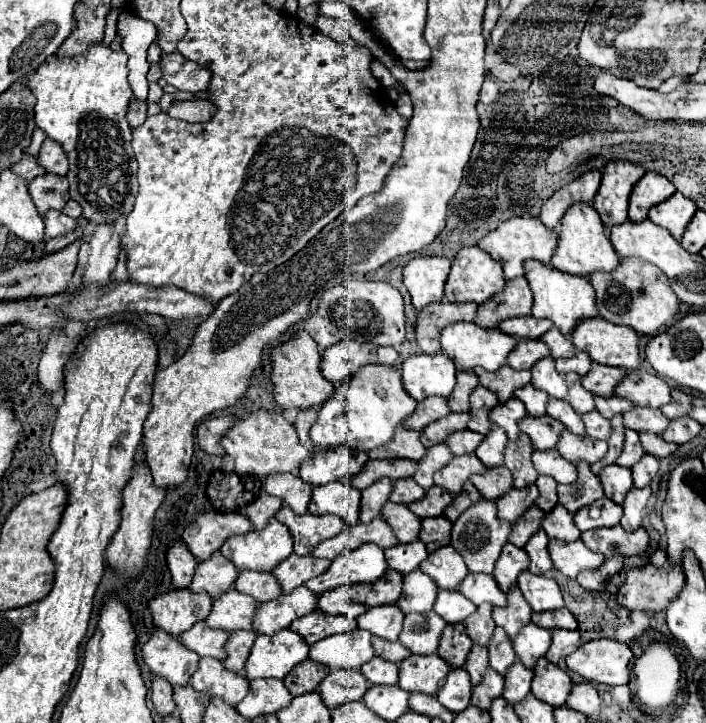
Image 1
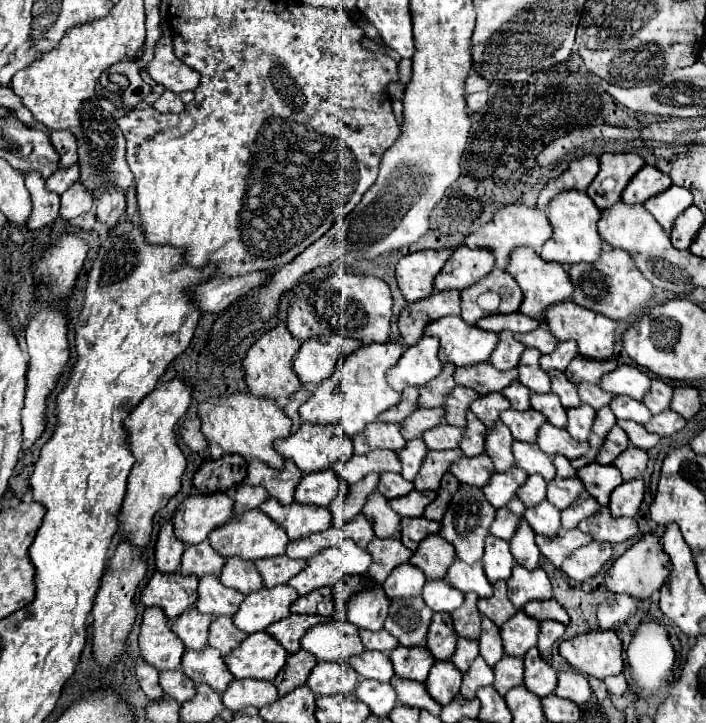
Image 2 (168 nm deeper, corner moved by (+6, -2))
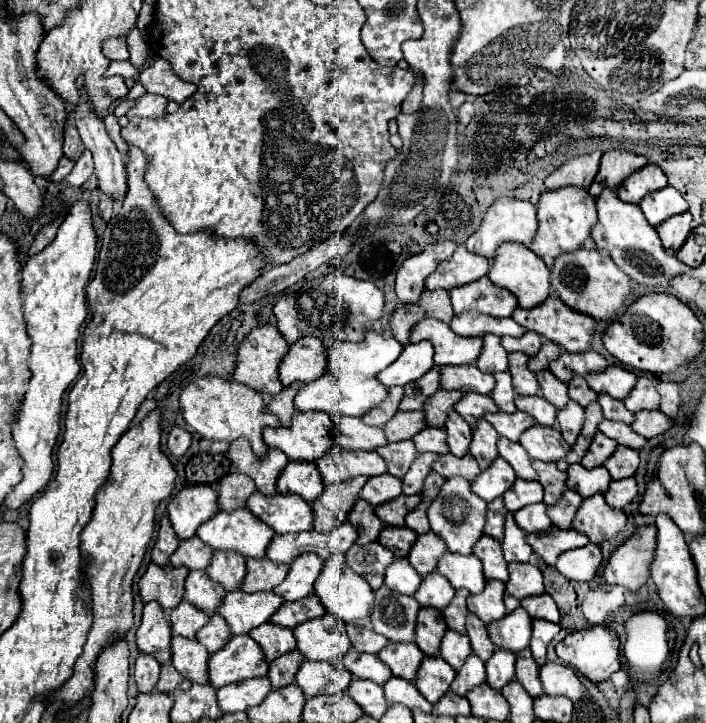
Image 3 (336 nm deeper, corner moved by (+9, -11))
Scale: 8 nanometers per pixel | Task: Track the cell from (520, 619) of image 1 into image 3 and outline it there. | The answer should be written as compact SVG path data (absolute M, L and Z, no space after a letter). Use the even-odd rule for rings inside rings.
M487 580L485 590L481 594L469 596L467 608L475 616L479 616L485 624L491 624L507 614L503 604L503 594L505 594L505 584L501 580Z

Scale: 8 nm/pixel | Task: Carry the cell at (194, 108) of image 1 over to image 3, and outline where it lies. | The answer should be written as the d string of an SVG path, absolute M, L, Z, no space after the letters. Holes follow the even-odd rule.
M143 94L141 98L137 98L135 106L127 112L127 118L135 118L135 116L149 116L149 118L157 118L161 114L165 114L165 106L167 106L167 98L161 98L157 94Z

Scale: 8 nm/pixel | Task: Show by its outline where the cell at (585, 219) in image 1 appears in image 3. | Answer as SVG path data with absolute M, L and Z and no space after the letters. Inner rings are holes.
M565 186L557 190L545 190L537 204L537 234L531 242L531 250L537 256L557 258L565 252L573 252L583 246L583 240L591 234L591 226L597 222L595 216L595 198L579 186Z

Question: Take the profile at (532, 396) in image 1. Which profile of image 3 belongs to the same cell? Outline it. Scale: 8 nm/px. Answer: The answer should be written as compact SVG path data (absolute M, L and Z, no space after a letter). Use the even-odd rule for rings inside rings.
M495 372L495 388L493 388L493 394L491 398L495 400L495 404L499 406L499 410L511 414L515 412L515 404L513 404L513 398L515 398L515 390L513 390L513 384L511 384L511 376L509 372Z

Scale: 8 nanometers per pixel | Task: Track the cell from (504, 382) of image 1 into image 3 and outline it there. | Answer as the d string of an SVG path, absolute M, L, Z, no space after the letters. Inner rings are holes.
M475 364L439 366L439 372L441 372L441 388L445 390L491 394L493 384L495 384L493 376L481 372Z

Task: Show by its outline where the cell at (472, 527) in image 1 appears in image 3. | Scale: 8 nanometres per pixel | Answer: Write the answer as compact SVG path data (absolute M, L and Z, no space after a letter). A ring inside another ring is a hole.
M453 476L453 478L445 480L445 484L441 486L437 498L427 508L427 518L429 518L431 530L437 532L445 540L445 544L451 552L471 554L473 544L483 534L485 508L487 508L487 502L471 492L471 484L463 476Z

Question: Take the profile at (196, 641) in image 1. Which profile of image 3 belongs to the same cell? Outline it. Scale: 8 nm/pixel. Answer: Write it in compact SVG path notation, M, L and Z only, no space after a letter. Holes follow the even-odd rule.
M183 600L179 606L171 610L171 628L173 634L185 636L185 638L195 638L195 632L209 622L209 614L201 612L197 606L189 604Z

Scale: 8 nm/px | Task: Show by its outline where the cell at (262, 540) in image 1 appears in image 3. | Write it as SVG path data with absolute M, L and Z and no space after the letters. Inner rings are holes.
M237 508L233 512L219 510L199 526L197 536L213 550L235 550L247 558L263 558L275 532L247 508Z

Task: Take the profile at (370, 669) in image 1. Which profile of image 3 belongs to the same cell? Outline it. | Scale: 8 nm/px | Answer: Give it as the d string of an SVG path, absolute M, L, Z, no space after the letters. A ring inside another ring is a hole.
M351 650L345 654L345 658L341 658L341 662L355 678L367 678L373 680L375 684L385 684L385 680L389 680L391 676L389 668L379 660L377 654Z

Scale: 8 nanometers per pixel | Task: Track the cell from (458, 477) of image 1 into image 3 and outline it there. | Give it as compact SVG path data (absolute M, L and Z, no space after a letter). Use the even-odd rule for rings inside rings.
M423 452L413 460L413 464L411 464L409 472L407 472L407 482L403 480L403 492L405 494L419 494L421 492L423 480L431 472L431 464L433 464L435 458L437 458L437 454Z

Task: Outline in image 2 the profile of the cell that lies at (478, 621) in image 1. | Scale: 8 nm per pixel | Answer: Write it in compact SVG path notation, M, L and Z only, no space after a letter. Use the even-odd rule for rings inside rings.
M468 593L464 599L464 605L452 613L452 621L454 621L454 629L456 629L458 637L472 639L472 641L476 641L480 637L482 615L480 615L476 603L478 603L478 595Z

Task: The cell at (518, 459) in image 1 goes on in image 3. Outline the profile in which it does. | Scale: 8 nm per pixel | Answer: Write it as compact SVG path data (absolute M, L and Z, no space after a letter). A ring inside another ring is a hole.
M485 418L477 420L477 424L471 430L473 430L473 440L471 440L469 452L477 460L479 468L483 470L497 458L497 438L499 438L499 434L493 432L491 424Z

